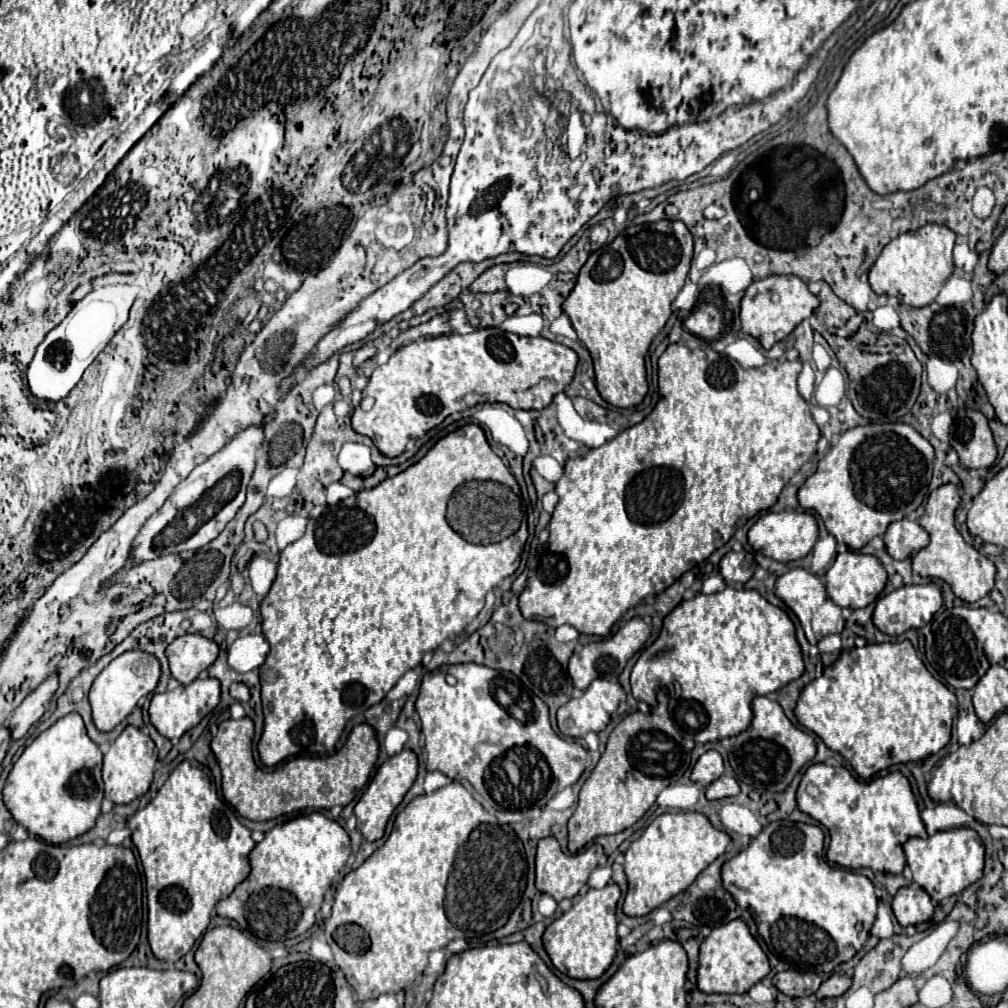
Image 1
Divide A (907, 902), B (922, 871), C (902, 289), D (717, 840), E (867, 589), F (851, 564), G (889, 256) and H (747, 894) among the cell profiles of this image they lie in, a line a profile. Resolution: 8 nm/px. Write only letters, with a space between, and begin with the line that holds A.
A
B
C G
D
E F
H

